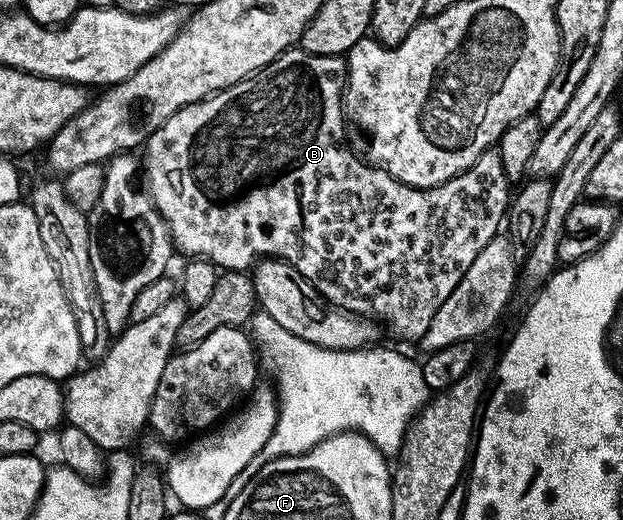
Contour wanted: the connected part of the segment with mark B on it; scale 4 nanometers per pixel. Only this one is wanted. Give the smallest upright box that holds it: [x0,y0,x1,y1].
[144,49,512,341]

